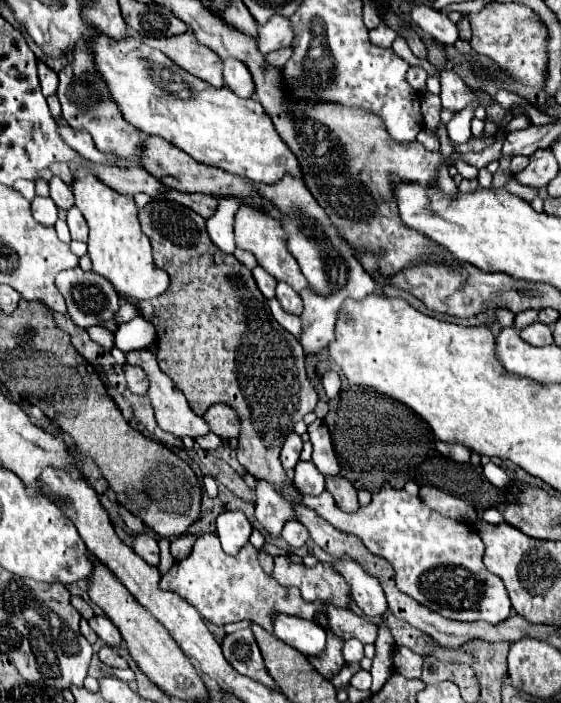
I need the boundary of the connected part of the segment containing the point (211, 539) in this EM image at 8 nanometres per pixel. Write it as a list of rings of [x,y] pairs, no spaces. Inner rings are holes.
[[[217,534],[199,536],[193,552],[185,560],[179,560],[165,576],[161,576],[159,586],[161,590],[171,590],[185,598],[191,606],[195,606],[203,620],[215,626],[251,620],[263,626],[267,632],[273,632],[271,612],[315,620],[315,614],[323,610],[323,606],[317,602],[305,602],[297,588],[279,586],[273,576],[265,574],[257,562],[257,548],[253,544],[245,544],[237,556],[229,556],[221,550]]]

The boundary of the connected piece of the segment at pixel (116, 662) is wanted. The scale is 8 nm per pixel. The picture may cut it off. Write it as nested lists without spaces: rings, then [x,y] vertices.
[[[103,646],[103,648],[99,650],[99,660],[101,660],[103,664],[107,664],[107,666],[127,668],[127,662],[125,662],[113,648],[109,648],[109,646]]]

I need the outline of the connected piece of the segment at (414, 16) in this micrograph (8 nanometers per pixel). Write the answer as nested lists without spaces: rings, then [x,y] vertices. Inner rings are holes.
[[[415,4],[411,8],[409,20],[413,26],[421,28],[423,32],[431,34],[437,42],[441,44],[455,44],[459,40],[459,30],[457,26],[439,10],[433,10],[431,6]]]

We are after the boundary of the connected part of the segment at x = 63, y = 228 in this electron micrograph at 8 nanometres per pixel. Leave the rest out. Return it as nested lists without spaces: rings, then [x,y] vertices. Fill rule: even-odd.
[[[59,210],[59,220],[57,220],[57,224],[55,224],[55,230],[57,230],[57,236],[65,242],[65,244],[69,244],[71,242],[71,236],[69,236],[69,228],[67,228],[67,222],[65,222],[65,210]]]

